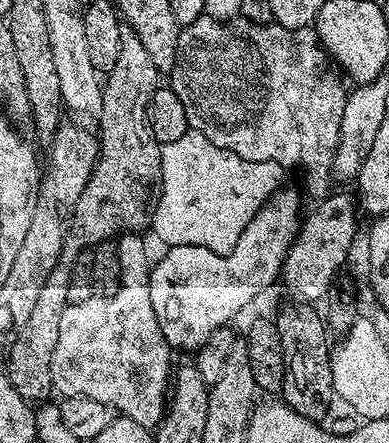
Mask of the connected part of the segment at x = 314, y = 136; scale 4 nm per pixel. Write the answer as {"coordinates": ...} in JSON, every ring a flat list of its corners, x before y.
{"coordinates":[[203,16,182,29,179,36,179,44,177,45,177,59,172,70,168,71,167,74,167,78,169,78,167,86,182,101,183,108,187,111,190,131,199,132,203,136,207,136,207,140,211,140,219,148,223,148,227,152,235,152,245,160,251,160,252,162,277,162,284,168,302,166,305,169,306,191,304,190,304,193,306,195,309,193,313,200,321,200,330,193,329,182,331,183,333,172,333,157,335,156,335,148,339,144,339,128,343,124,343,108,347,97,347,86,341,83,340,77,342,78,342,75,335,69,334,63,325,52,325,47,317,39,316,29,292,30,276,24,264,26,263,24,248,22,248,20,240,16,232,18,230,22,220,22,214,18]]}

